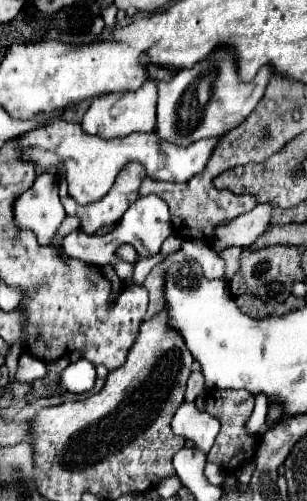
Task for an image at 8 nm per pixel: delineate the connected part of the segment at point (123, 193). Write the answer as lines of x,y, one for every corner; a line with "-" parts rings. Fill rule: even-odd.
133,161
133,163
127,163
121,169
121,173
117,175
117,179
113,183
113,187
109,189
109,193
103,199
99,199
99,201
93,201
89,205
79,205
77,201
73,201
73,197
69,197
69,193
67,193
67,181
65,179
59,179
59,197
61,197
61,203
63,203
65,211
67,211
67,215
79,217
79,221
81,221
79,229
83,233
95,235
101,227
109,227
109,225
117,223
123,217
123,213
129,209
129,205
133,205
133,201
137,201
137,191
139,191
139,185
141,185
143,177
145,177
145,167
141,163

